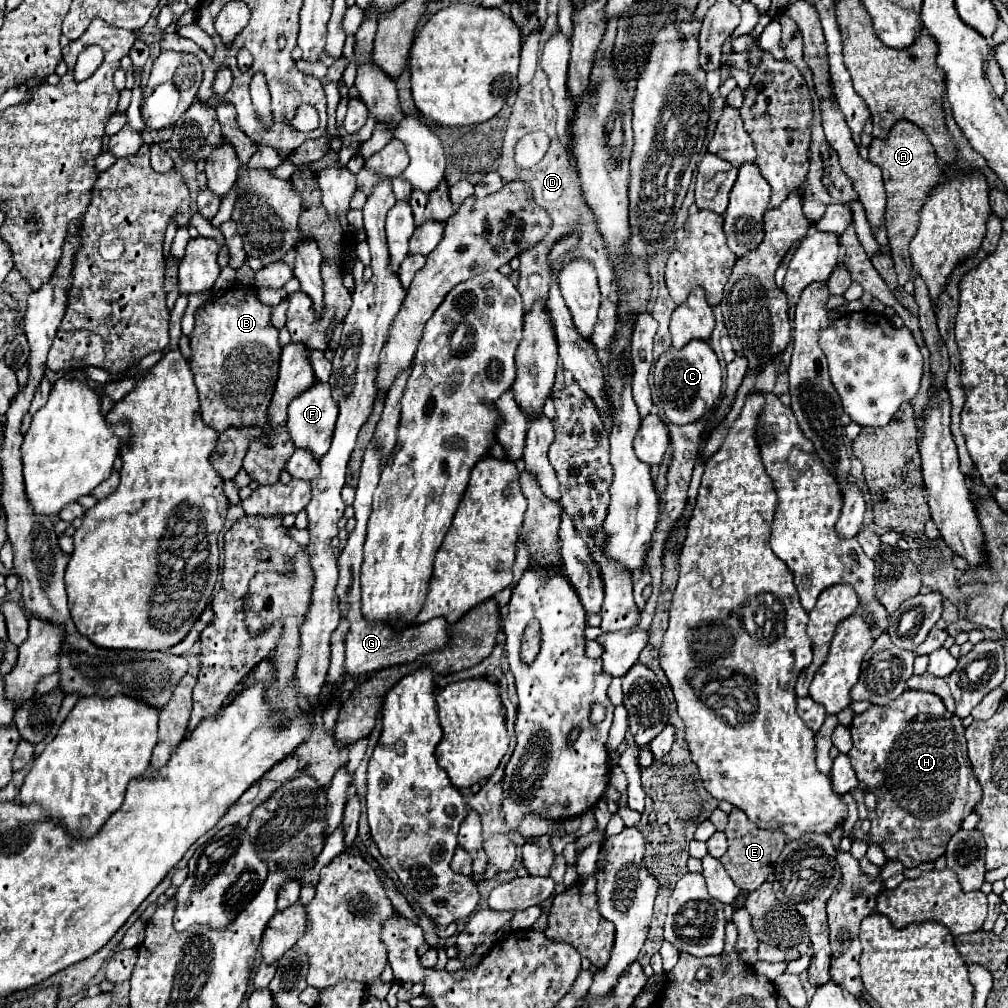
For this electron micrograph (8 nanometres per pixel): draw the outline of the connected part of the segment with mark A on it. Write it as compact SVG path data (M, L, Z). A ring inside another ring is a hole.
M901 119L891 127L887 139L871 139L869 145L869 157L871 163L875 163L885 181L887 189L887 211L885 211L885 229L889 237L891 257L895 263L895 271L899 277L899 285L905 285L911 279L911 257L909 257L909 243L917 231L919 221L919 209L923 201L927 199L927 193L931 187L939 183L939 177L943 175L943 169L937 163L935 149L931 147L927 135L915 127L915 123L907 123L907 119Z

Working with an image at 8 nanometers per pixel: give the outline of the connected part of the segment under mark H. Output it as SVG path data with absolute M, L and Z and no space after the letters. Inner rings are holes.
M907 689L895 701L891 701L889 705L883 705L883 707L881 705L871 705L865 713L855 715L849 729L851 729L851 737L853 737L853 749L847 753L849 759L851 759L851 765L853 765L859 781L865 783L863 787L869 789L877 797L877 807L871 811L871 809L865 807L865 801L863 801L863 795L865 793L851 791L853 793L853 799L857 803L857 809L859 809L859 821L853 827L853 837L859 839L859 841L865 841L867 845L879 845L883 849L883 853L885 853L887 859L897 859L905 867L917 867L923 861L935 861L937 857L941 857L945 853L945 847L947 847L951 835L955 835L955 831L961 829L963 819L975 809L975 803L979 803L979 799L981 799L981 787L979 785L975 785L975 793L971 793L971 789L969 789L969 781L973 779L973 771L971 771L969 757L967 757L967 747L965 747L965 737L963 737L965 729L961 725L961 719L957 715L947 715L947 709L945 709L941 697L937 697L933 693L925 693L925 691Z

